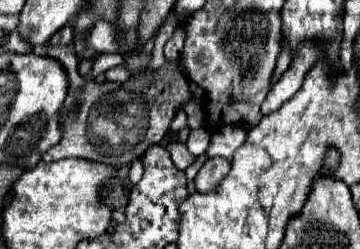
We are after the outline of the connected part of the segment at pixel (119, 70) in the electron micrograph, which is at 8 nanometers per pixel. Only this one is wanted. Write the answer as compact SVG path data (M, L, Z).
M115 66L115 68L107 70L103 76L105 76L105 80L109 80L109 82L125 82L131 74L129 74L129 70L127 70L125 66Z

